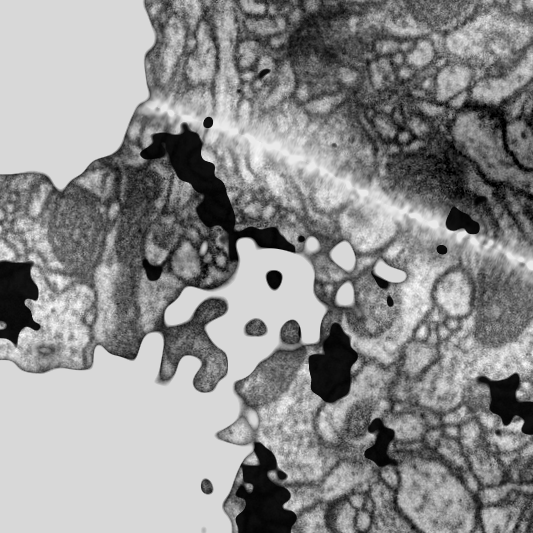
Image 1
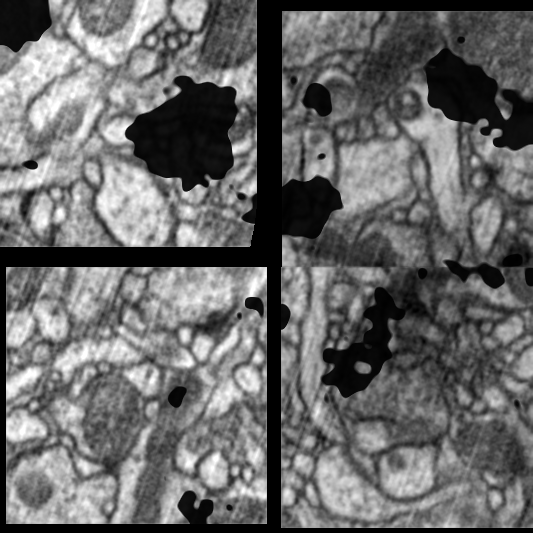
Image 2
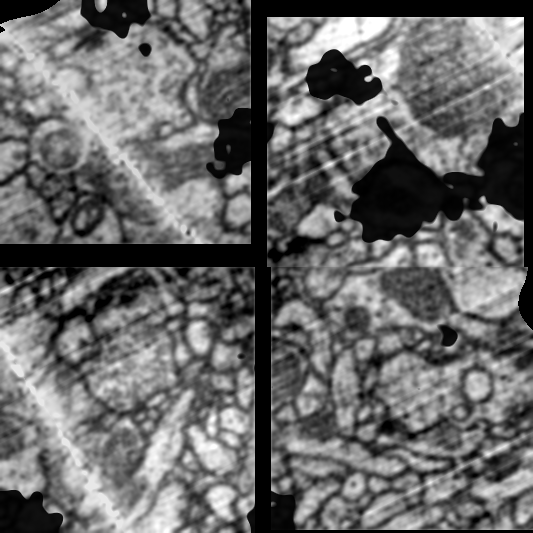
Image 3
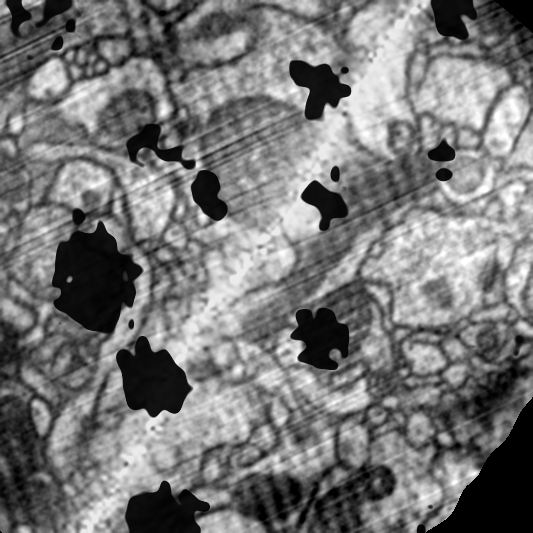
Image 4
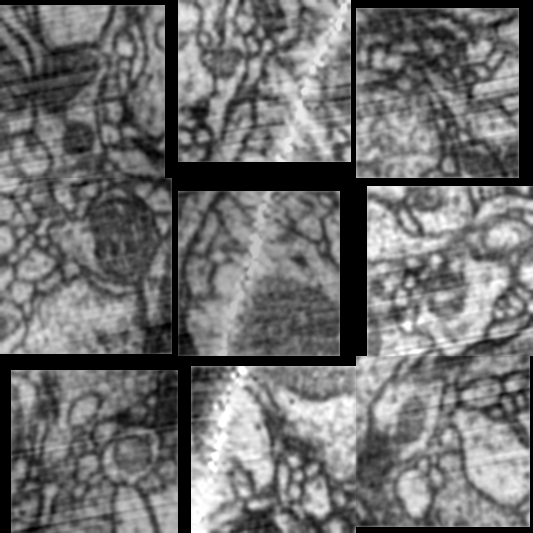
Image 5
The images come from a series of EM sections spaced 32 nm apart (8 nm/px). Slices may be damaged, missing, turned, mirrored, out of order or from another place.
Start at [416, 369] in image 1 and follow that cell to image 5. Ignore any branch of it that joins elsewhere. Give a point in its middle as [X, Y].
[501, 331]

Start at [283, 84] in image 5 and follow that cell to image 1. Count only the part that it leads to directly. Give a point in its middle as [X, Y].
[201, 67]

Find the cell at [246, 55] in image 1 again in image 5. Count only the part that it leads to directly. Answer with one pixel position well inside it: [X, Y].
[295, 60]

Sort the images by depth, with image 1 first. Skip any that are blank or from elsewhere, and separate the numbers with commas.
1, 2, 4, 3, 5

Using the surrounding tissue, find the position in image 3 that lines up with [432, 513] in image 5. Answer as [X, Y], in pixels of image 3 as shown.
[304, 244]

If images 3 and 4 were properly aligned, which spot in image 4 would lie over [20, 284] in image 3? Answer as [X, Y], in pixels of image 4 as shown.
[189, 246]

